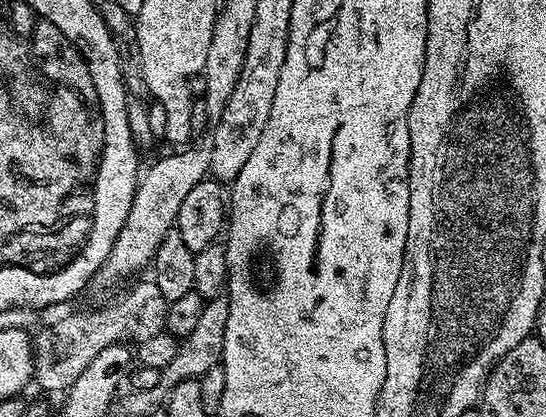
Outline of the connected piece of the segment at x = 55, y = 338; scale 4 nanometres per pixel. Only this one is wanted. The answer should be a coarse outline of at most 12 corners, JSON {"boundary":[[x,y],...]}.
{"boundary":[[154,280],[33,337],[34,384],[55,393],[105,351],[153,339],[168,302]]}

